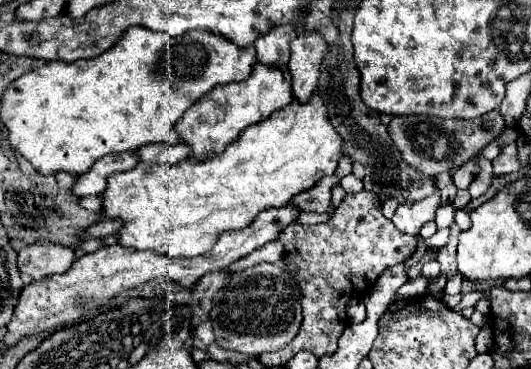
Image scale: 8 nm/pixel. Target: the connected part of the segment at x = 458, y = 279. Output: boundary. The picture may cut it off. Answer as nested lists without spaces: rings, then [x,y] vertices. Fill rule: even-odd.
[[[456,272],[452,278],[448,278],[448,282],[446,282],[446,288],[444,288],[444,294],[460,294],[462,280],[464,280],[464,276],[462,276],[460,272]]]

